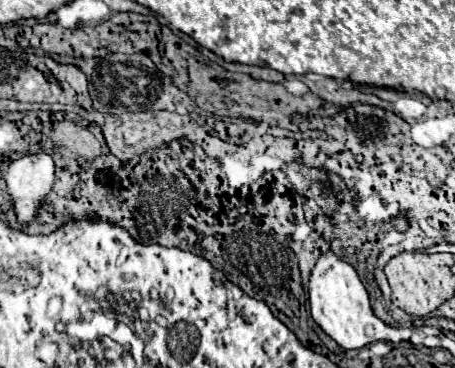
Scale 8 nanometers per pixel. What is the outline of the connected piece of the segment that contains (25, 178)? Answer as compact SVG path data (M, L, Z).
M47 153L23 155L13 161L5 175L7 191L15 203L19 223L33 221L39 201L51 191L55 181L55 163Z

